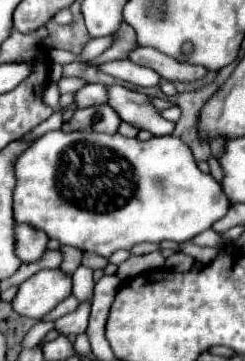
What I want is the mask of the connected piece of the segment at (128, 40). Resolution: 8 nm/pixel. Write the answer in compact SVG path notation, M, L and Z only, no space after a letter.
M121 23L119 31L113 33L111 37L113 37L113 45L105 53L101 53L99 57L91 59L89 61L91 65L101 65L101 63L107 63L107 61L117 61L117 59L129 59L129 53L139 47L137 33L127 23Z

